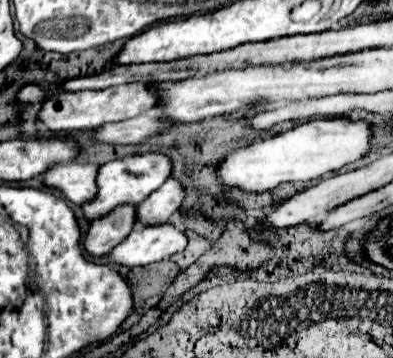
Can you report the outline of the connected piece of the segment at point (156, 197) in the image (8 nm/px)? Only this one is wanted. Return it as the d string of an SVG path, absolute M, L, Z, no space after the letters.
M175 179L165 181L165 185L161 185L161 189L157 189L157 193L151 193L137 207L137 211L135 211L137 223L141 223L145 227L167 223L171 219L171 215L183 203L183 197L185 197L185 191Z

